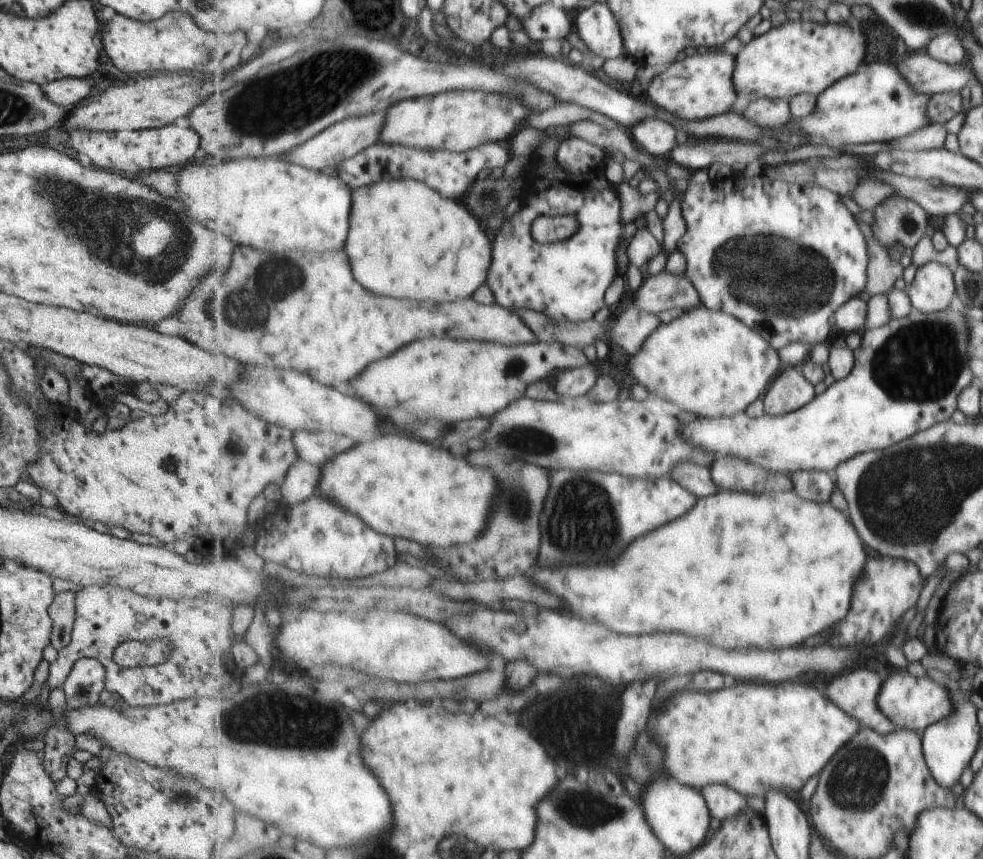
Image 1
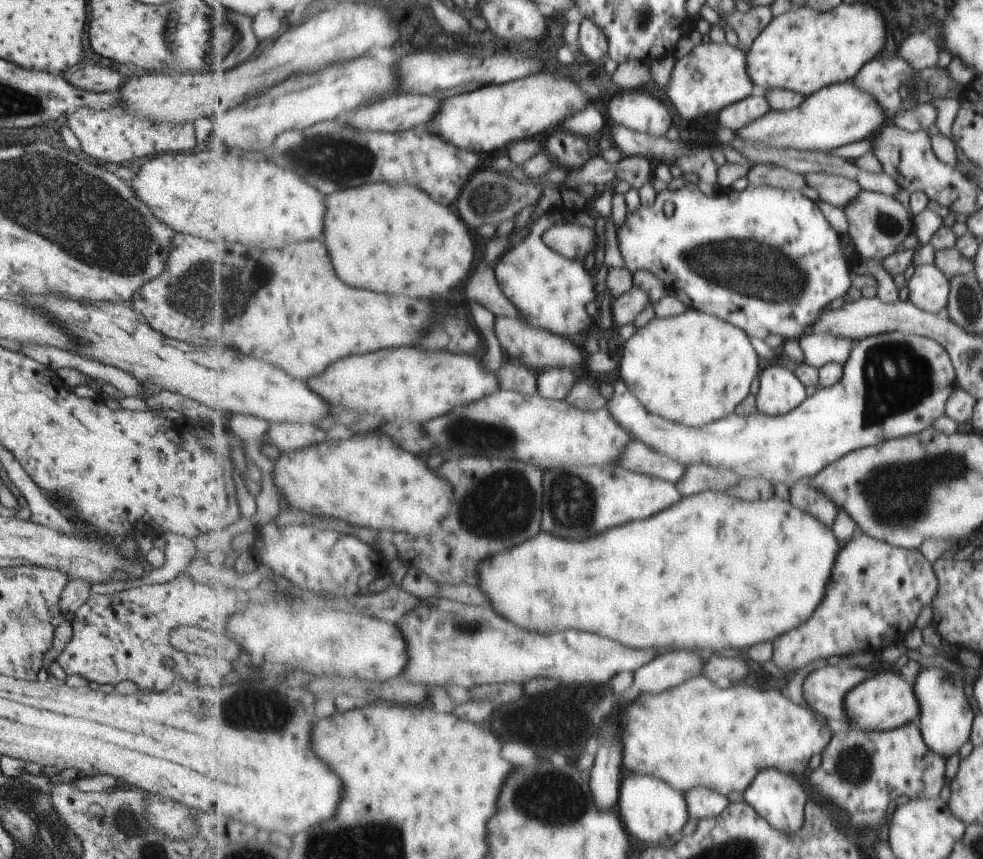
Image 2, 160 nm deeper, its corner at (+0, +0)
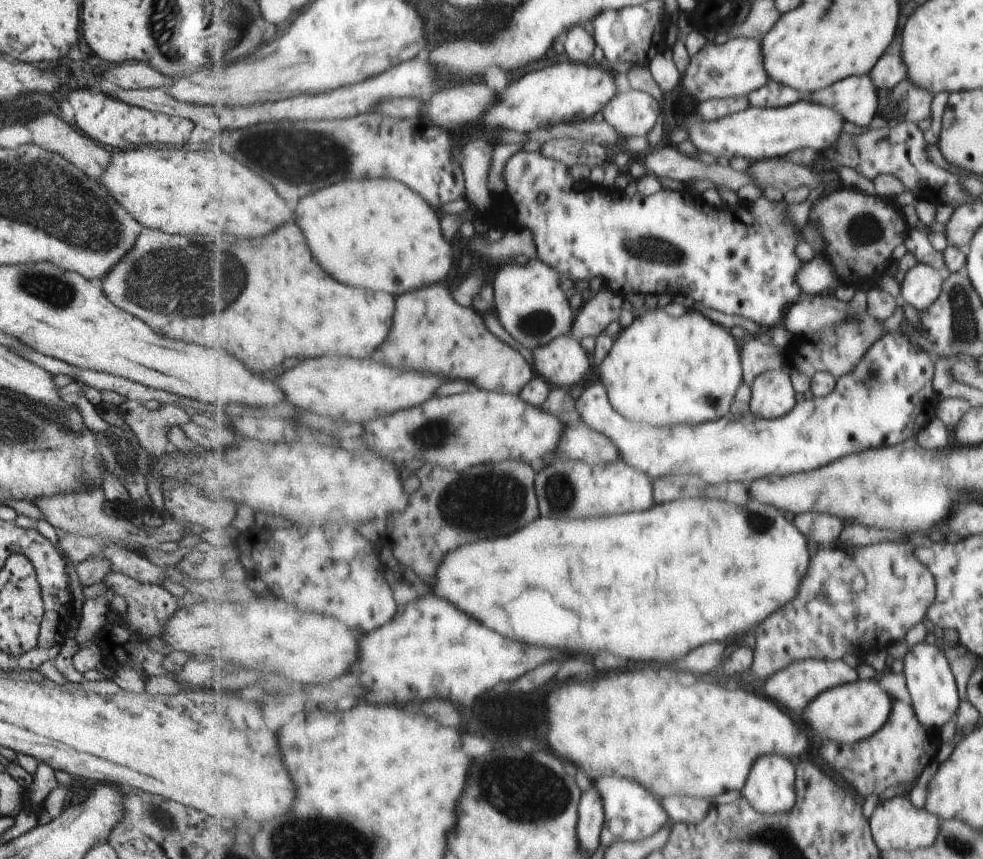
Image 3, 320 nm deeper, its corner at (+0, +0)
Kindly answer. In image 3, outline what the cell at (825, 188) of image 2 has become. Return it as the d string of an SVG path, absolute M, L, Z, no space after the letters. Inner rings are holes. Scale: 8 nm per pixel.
M786 157L754 161L751 163L749 168L752 180L756 183L756 187L760 188L761 190L765 186L773 186L782 192L787 190L795 190L801 187L809 187L811 189L822 186L824 189L826 186L822 185L821 178L818 176L819 174L813 174L808 167L794 163L791 159L786 159Z

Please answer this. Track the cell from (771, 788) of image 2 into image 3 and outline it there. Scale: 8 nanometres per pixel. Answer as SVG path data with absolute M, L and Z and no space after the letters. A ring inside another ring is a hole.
M785 755L761 756L741 790L759 812L789 812L796 805L796 764Z

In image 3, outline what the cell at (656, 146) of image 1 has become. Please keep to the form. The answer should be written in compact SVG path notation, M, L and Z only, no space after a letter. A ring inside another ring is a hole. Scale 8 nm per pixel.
M631 88L626 93L619 93L603 110L604 120L614 126L624 136L645 136L657 124L661 111L661 102L652 94Z

